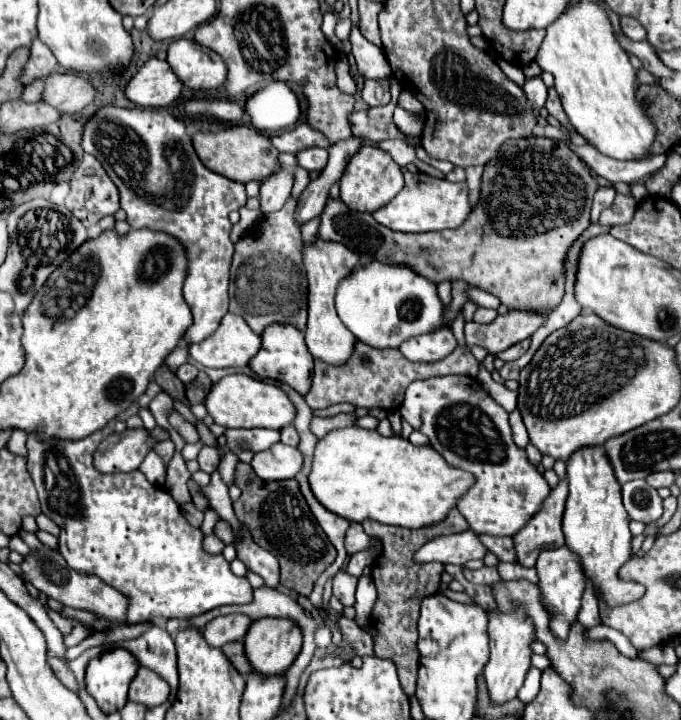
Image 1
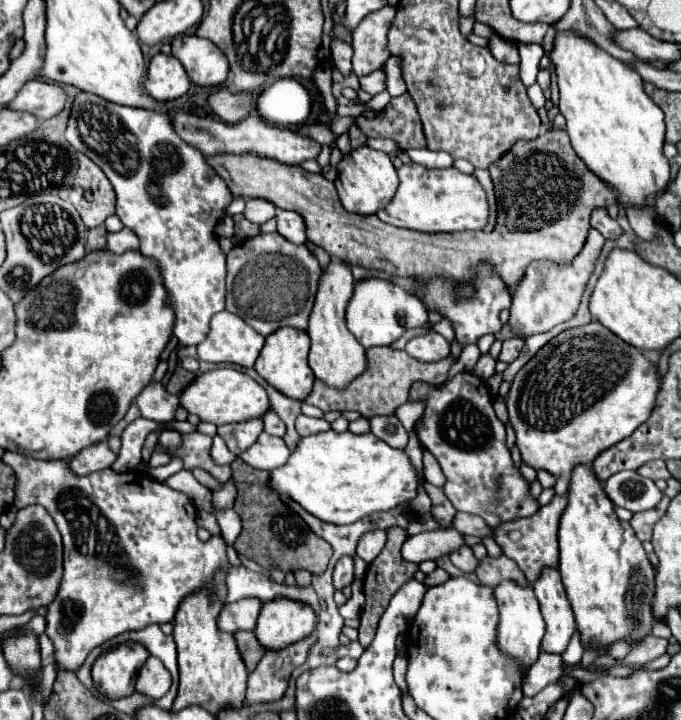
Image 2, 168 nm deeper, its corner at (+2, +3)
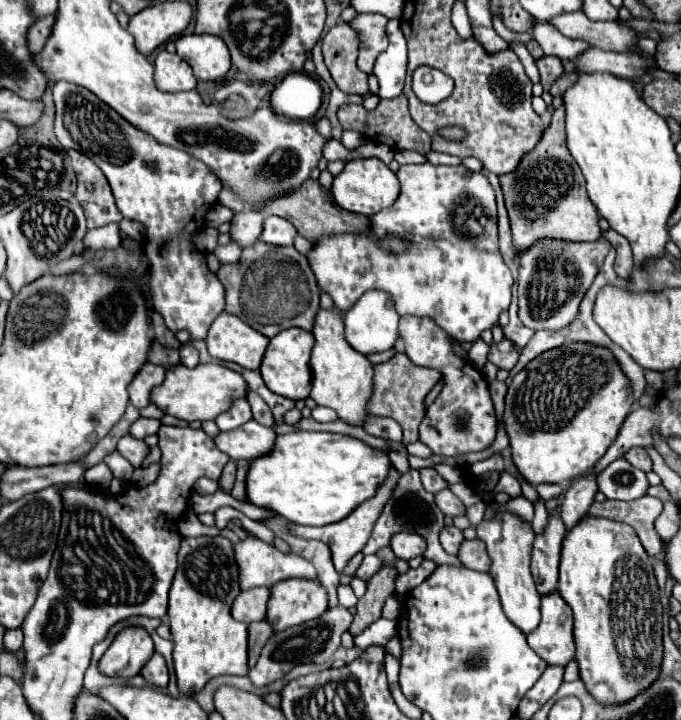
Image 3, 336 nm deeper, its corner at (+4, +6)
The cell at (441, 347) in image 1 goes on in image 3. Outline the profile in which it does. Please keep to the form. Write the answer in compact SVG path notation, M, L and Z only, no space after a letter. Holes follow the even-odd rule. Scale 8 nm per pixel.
M402 317L400 337L406 343L406 355L422 367L434 367L444 375L444 389L428 407L420 423L420 441L442 457L458 457L484 451L496 439L496 413L490 399L484 375L472 363L458 359L450 349L450 335L444 333L432 319Z

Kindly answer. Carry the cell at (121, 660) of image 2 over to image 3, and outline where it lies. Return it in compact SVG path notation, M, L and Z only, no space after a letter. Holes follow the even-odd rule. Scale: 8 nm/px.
M128 627L116 635L114 643L98 661L98 669L108 677L130 679L140 673L152 655L154 645L148 633L140 627Z

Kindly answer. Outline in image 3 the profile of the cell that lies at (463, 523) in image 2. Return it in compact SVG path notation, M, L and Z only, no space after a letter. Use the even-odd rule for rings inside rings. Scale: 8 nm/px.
M444 489L444 491L440 491L438 495L436 495L436 505L440 507L440 511L444 513L444 515L448 515L448 517L460 517L460 515L466 515L466 507L464 507L464 503L456 497L456 495L452 495L452 491L450 489Z

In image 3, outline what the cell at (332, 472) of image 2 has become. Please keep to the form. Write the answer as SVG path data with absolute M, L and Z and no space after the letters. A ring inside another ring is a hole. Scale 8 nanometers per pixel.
M292 431L278 435L272 455L250 463L248 499L274 509L298 525L330 525L372 499L392 469L388 453L364 441L328 431Z

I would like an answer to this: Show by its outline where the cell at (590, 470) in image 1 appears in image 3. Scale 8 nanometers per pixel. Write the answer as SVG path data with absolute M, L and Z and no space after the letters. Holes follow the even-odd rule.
M586 515L574 529L568 529L562 541L558 593L572 607L574 613L574 641L576 659L580 665L580 679L600 703L628 701L640 689L646 689L660 675L662 663L662 603L654 577L652 557L644 551L640 539L630 525L608 521L604 517Z

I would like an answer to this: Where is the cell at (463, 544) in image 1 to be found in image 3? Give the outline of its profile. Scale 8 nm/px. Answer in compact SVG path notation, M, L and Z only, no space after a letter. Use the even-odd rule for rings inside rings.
M398 533L396 537L392 537L390 541L390 547L394 551L394 555L398 559L412 559L412 557L418 557L418 555L424 555L426 551L426 541L424 537L420 537L418 533Z

